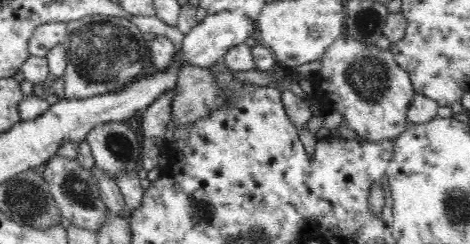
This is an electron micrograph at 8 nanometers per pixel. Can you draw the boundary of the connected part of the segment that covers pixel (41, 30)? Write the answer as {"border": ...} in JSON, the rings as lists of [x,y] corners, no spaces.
{"border":[[[62,21],[36,25],[26,45],[29,55],[44,57],[54,46],[64,45],[66,43],[65,25]]]}

